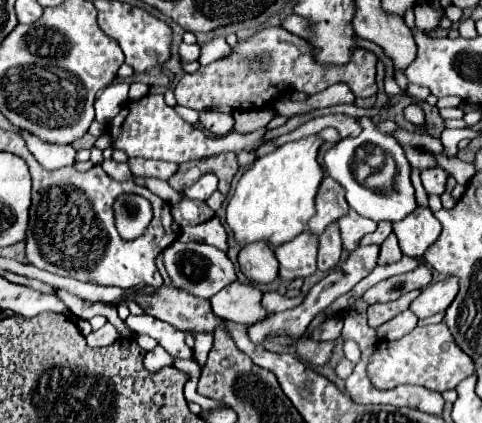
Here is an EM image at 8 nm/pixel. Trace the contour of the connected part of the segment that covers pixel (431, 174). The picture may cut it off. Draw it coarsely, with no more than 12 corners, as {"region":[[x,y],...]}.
{"region":[[444,168],[422,170],[424,190],[428,194],[444,192],[450,178]]}

